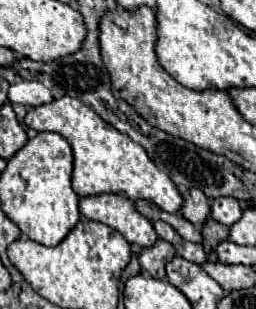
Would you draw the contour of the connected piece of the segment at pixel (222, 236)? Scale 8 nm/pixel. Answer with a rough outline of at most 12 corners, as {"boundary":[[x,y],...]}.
{"boundary":[[212,220],[202,226],[202,246],[218,262],[216,246],[228,240],[228,226]]}

